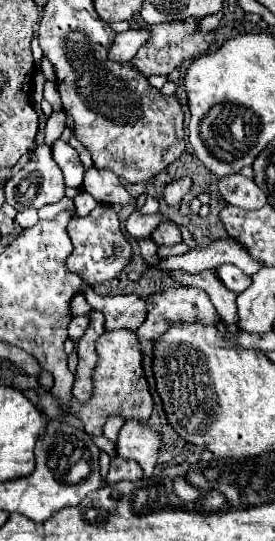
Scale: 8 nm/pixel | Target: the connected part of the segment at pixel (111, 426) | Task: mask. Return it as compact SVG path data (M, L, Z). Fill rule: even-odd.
M108 418L108 422L106 422L106 426L104 426L104 436L110 440L110 442L114 442L114 438L118 438L118 430L122 428L122 418Z

